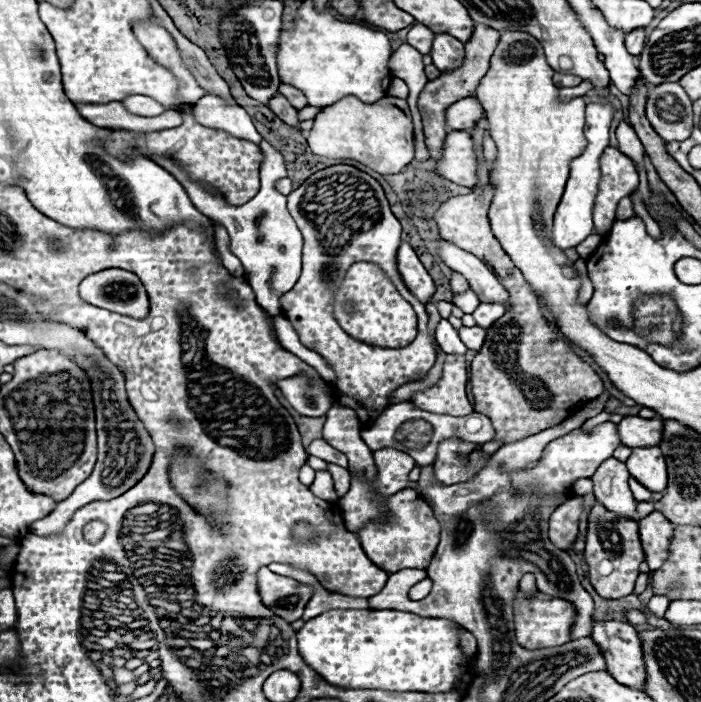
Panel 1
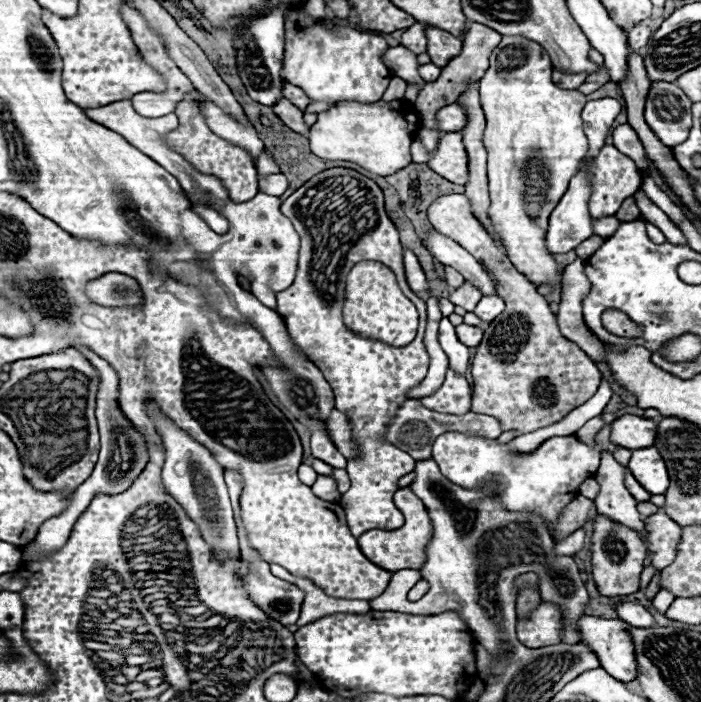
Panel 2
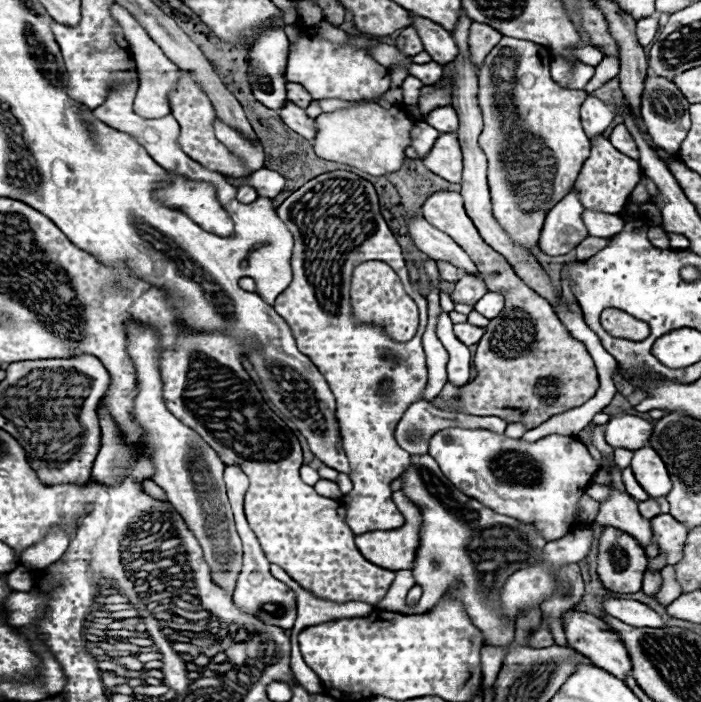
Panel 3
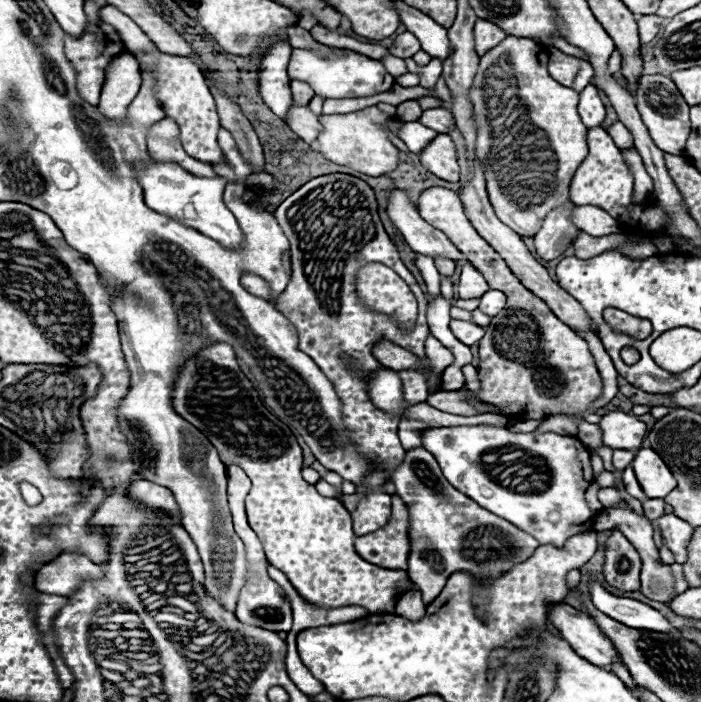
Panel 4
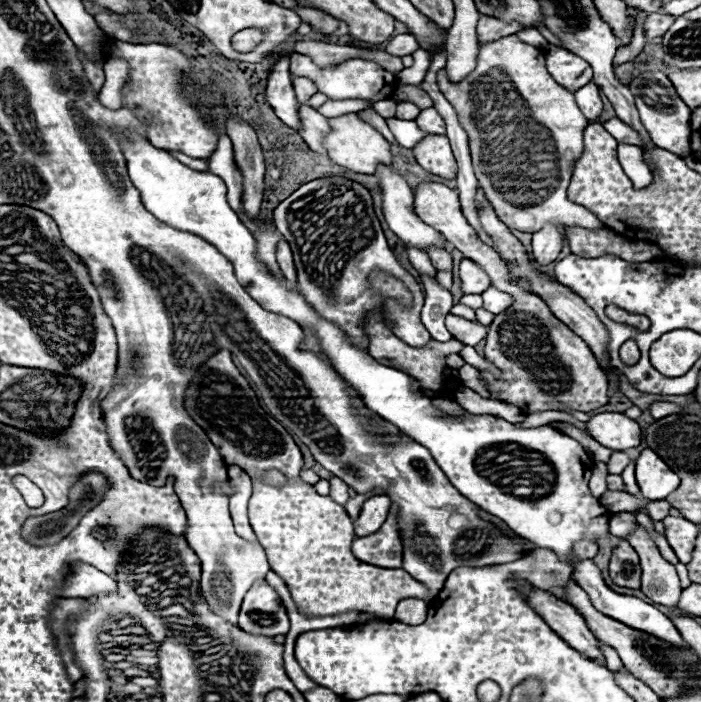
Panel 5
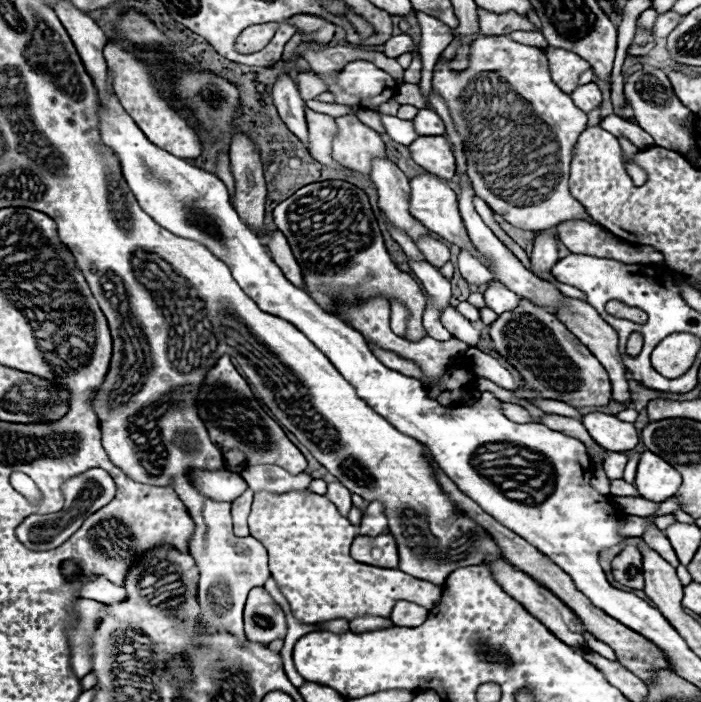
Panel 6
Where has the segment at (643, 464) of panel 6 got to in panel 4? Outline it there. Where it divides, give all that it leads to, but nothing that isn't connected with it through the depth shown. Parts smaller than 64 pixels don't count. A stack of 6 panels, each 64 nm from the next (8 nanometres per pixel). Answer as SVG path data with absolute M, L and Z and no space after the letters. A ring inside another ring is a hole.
M642 448L636 454L632 468L646 498L664 498L676 488L676 478L652 448Z

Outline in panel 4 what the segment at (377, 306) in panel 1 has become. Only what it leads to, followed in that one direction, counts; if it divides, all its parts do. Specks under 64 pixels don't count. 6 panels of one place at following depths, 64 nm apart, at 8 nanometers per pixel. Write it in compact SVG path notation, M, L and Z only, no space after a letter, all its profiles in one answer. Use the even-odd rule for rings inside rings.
M368 264L358 272L358 296L362 298L362 302L366 306L374 308L376 312L396 316L396 320L400 324L412 326L416 320L416 298L412 296L406 282L394 270L390 270L384 264Z

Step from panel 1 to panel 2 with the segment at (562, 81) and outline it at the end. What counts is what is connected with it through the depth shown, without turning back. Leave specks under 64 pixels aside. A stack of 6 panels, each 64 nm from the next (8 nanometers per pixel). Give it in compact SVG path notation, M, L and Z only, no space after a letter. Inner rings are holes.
M554 70L554 82L560 86L560 88L578 88L582 84L582 74L564 74L560 70Z

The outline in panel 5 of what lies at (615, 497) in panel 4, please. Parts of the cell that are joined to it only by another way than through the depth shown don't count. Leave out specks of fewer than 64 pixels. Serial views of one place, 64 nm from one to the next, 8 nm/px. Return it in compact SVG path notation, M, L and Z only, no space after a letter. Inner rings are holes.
M612 490L602 494L600 502L612 512L644 512L648 506L644 498L636 498L628 492L612 492Z

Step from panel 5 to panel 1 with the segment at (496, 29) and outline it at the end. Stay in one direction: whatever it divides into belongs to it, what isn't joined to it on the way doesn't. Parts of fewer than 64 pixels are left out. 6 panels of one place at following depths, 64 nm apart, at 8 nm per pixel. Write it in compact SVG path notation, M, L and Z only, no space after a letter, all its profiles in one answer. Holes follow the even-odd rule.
M476 24L474 26L474 32L470 36L470 40L466 42L466 54L464 54L464 60L458 68L450 70L450 72L444 72L440 78L428 82L422 90L422 94L418 96L418 102L420 102L420 116L422 116L422 124L424 124L424 134L426 134L426 144L428 144L428 150L430 150L430 160L434 162L440 154L442 154L442 144L444 144L444 138L448 134L446 130L446 122L444 122L444 110L454 104L456 100L460 98L466 98L466 96L472 96L476 92L476 86L478 82L484 78L484 74L488 72L488 66L490 66L490 56L496 48L496 44L500 42L500 32L490 28L490 26L484 26L484 24Z

